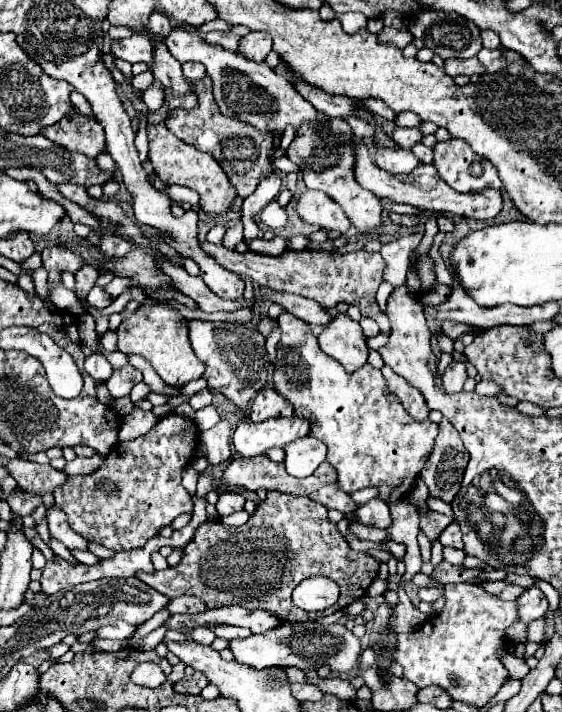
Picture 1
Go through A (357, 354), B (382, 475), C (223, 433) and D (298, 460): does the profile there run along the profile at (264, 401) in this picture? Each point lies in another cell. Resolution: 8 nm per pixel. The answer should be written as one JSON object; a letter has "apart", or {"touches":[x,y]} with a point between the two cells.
{"A":"apart","B":{"touches":[286,398]},"C":"apart","D":"apart"}

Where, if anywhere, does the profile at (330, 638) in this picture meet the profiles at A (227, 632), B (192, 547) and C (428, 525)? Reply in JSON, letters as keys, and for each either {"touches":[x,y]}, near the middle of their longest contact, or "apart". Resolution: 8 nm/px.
{"A":{"touches":[239,638]},"B":{"touches":[304,621]},"C":"apart"}

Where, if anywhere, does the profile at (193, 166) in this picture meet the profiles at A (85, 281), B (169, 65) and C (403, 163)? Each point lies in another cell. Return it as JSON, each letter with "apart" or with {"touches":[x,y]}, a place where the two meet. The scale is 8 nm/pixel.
{"A":"apart","B":{"touches":[158,123]},"C":"apart"}

